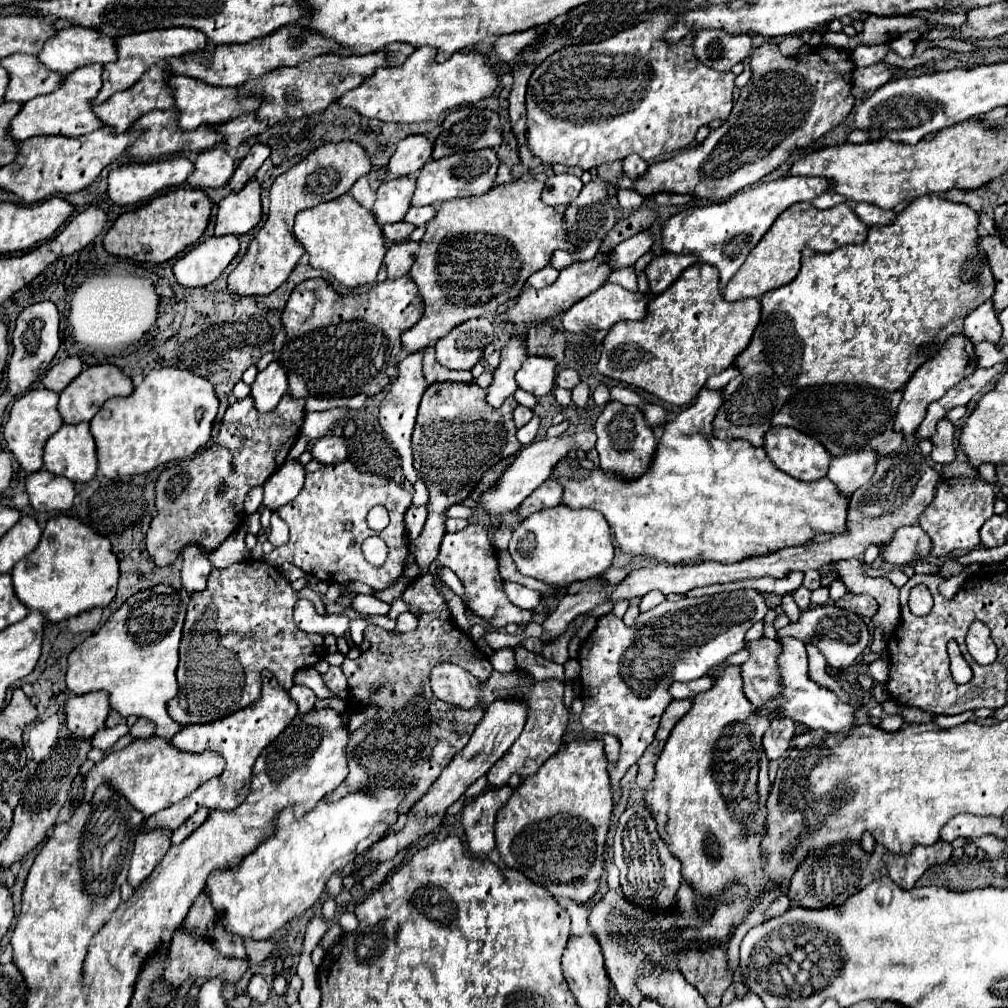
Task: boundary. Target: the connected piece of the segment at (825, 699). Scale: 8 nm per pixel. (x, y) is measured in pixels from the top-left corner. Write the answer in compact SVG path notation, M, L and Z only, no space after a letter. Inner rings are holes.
M779 638L781 642L781 656L777 658L777 666L779 666L779 676L781 676L781 694L775 696L775 700L769 700L761 710L755 710L757 716L765 716L765 718L773 718L777 716L785 716L797 724L803 724L807 728L823 728L831 734L839 734L839 732L847 732L849 728L855 726L855 718L853 718L853 708L849 704L843 704L835 692L831 692L825 686L815 684L809 678L807 672L807 654L805 654L805 644L795 640L795 638Z

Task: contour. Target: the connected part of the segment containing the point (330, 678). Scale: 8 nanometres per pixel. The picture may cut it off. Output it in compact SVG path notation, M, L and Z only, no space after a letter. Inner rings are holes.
M329 666L329 670L325 672L325 682L333 692L347 690L347 676L343 674L341 666Z

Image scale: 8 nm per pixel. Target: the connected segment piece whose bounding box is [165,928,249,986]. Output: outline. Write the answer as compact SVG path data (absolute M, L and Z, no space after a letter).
M183 928L175 932L167 952L169 952L169 960L165 962L165 978L175 986L181 986L189 976L195 976L195 978L199 976L199 980L225 976L225 982L235 984L249 968L247 960L229 960L225 956L217 956L217 950L213 948L211 940L197 940L197 936L189 936Z

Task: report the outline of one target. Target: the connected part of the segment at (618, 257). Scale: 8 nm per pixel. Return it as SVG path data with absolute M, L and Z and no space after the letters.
M639 232L639 234L627 238L625 242L621 242L615 248L615 254L611 258L613 268L619 270L619 268L635 264L639 256L643 256L645 252L651 250L651 246L653 246L653 236L649 232Z

